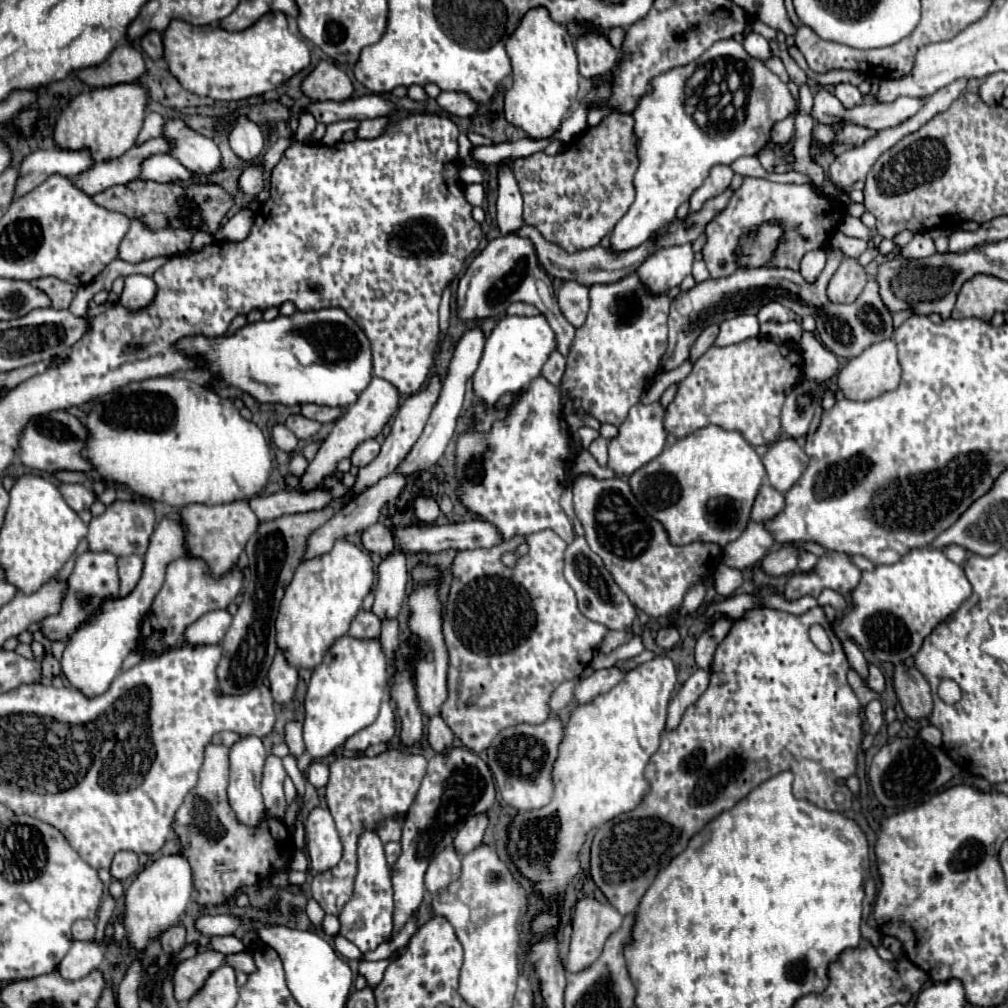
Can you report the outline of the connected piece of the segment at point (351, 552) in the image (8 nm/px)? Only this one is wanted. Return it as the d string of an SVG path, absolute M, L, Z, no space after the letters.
M337 540L333 550L315 560L301 562L281 600L275 622L277 646L285 648L289 664L297 668L315 668L327 650L347 634L355 614L361 610L363 598L375 584L375 568L367 550L349 540Z

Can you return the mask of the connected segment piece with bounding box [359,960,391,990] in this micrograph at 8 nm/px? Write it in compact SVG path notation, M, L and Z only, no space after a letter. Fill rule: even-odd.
M383 960L383 962L359 962L359 974L365 976L367 986L369 986L371 990L381 982L383 970L387 968L389 962L391 962L391 960Z

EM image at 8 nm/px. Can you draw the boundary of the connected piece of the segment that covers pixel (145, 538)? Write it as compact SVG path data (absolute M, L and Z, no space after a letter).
M115 500L111 506L107 506L107 510L101 516L91 518L89 532L87 532L89 550L113 552L115 556L129 556L129 554L145 556L153 528L155 528L155 512L151 506L147 506L145 500L141 500L141 502Z

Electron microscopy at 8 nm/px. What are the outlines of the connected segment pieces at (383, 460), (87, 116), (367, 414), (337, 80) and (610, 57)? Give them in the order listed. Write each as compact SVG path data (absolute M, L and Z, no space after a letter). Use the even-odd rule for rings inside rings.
M435 372L435 374L431 374L431 380L429 380L429 384L425 386L425 390L419 390L419 392L415 392L415 394L411 394L411 396L407 396L407 398L403 400L403 404L399 406L399 410L397 410L397 414L395 414L395 420L393 420L393 424L391 424L391 434L385 438L379 456L377 456L371 464L359 468L355 492L363 492L363 490L367 490L369 486L377 484L381 478L385 478L387 474L391 474L391 472L407 458L409 450L411 450L413 444L419 440L419 436L421 436L423 428L425 428L425 422L427 422L427 418L429 418L429 414L431 414L437 398L439 398L439 394L441 394L441 376Z
M117 84L115 88L99 88L83 92L69 102L59 114L53 130L55 144L59 148L81 150L87 148L95 162L105 162L123 156L137 140L143 126L145 112L145 90L139 84Z
M373 376L371 384L361 392L359 400L355 404L351 404L351 408L335 422L333 430L329 432L329 436L325 438L321 450L317 452L317 456L313 458L313 462L309 462L307 472L301 476L301 488L303 490L313 490L319 480L323 480L323 476L329 476L331 472L335 472L337 462L343 458L349 458L353 454L353 450L357 448L359 442L375 438L383 426L387 424L387 420L395 414L397 410L397 402L399 402L399 392L395 390L395 386L391 386L387 380L381 380L377 376Z
M321 60L317 68L303 80L301 90L305 92L305 96L309 96L315 102L323 100L343 102L353 98L353 84L349 76L327 60Z
M581 36L577 40L579 74L587 80L609 74L619 58L619 52L607 44L607 36Z

